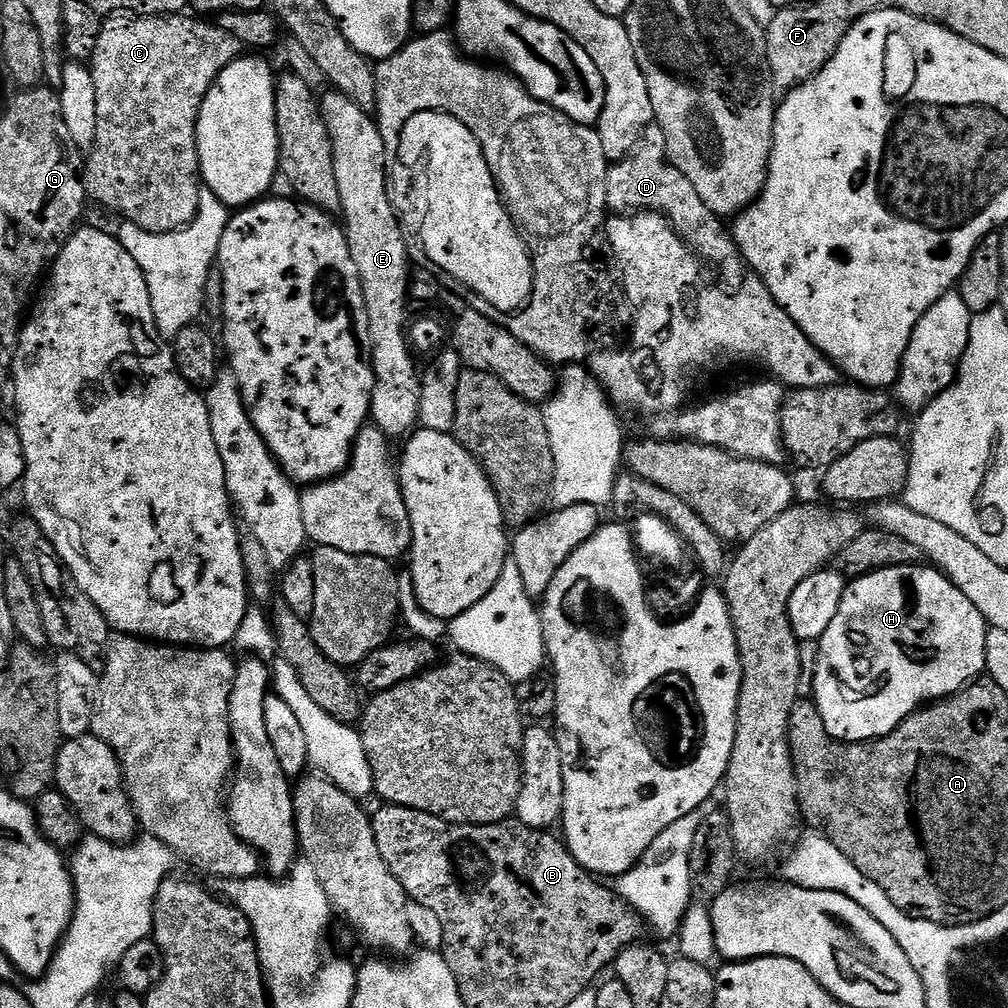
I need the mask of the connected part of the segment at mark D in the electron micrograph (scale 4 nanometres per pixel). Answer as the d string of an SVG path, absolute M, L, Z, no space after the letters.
M653 122L644 132L644 137L636 149L624 160L615 161L608 169L606 178L606 198L609 209L616 214L635 214L637 212L658 212L671 222L684 243L705 261L720 262L737 255L736 241L726 227L725 221L716 216L698 198L698 190L690 186L686 174L677 170L668 161L666 134Z

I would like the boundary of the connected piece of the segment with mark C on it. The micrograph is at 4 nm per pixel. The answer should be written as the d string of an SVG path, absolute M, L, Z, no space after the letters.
M116 14L105 19L100 26L98 46L94 50L90 61L91 74L94 78L94 87L97 90L97 137L86 156L86 163L82 168L84 187L87 195L92 196L99 207L109 213L124 216L127 223L138 226L147 232L179 232L188 227L193 218L200 213L200 193L202 181L200 179L200 159L196 153L196 127L202 110L202 102L212 88L212 84L230 66L230 62L238 59L242 52L242 45L234 34L220 28L219 23L207 24L207 19L197 18L195 15L177 14L175 16L135 16L132 14Z

